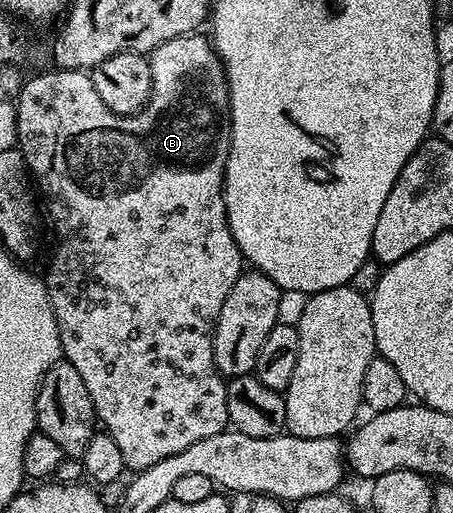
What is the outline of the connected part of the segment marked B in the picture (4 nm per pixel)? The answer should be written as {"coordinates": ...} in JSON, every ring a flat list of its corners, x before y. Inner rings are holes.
{"coordinates":[[195,32,193,34,185,34,184,36,176,36,172,40,164,40,162,44,150,51,148,61,150,63,150,76,152,78,150,98,146,101,146,105,136,114,117,114,116,112,112,112,108,108,108,104,104,104,104,100,100,100,100,95,97,94,90,75,85,69,60,70,50,68,47,74,38,74,35,78,28,79,23,84,18,98,16,97,16,117,18,120,16,146,24,156,26,169,30,171,33,181,36,183,37,193,41,197,42,194,46,197,44,210,45,213,46,210,50,213,50,222,54,225,55,236,58,237,58,243,54,246,54,255,50,258,50,267,47,268,46,274,44,273,44,281,46,283,46,291,50,297,50,303,52,304,52,312,56,316,58,335,60,336,60,344,62,345,62,358,70,362,72,368,76,368,76,372,80,372,80,380,84,380,84,388,88,388,88,396,92,396,92,404,94,405,94,413,97,421,100,423,101,429,105,433,110,434,112,440,116,440,116,444,120,448,120,456,124,456,126,470,130,472,137,472,144,468,152,468,152,464,160,464,160,460,168,460,168,456,176,456,176,452,184,452,184,448,189,448,191,444,196,444,196,440,208,440,208,436,216,436,220,431,227,429,229,416,226,387,228,382,214,363,214,326,217,324,217,318,220,316,220,310,224,305,224,300,228,297,228,292,231,291,237,278,244,271,242,253,228,225,226,205,224,204,224,192,222,191,224,176,226,175,226,161,228,160,228,152,230,151,230,89,226,83,226,69,222,66,222,60,214,50,213,41,207,35,205,38,202,32]]}

